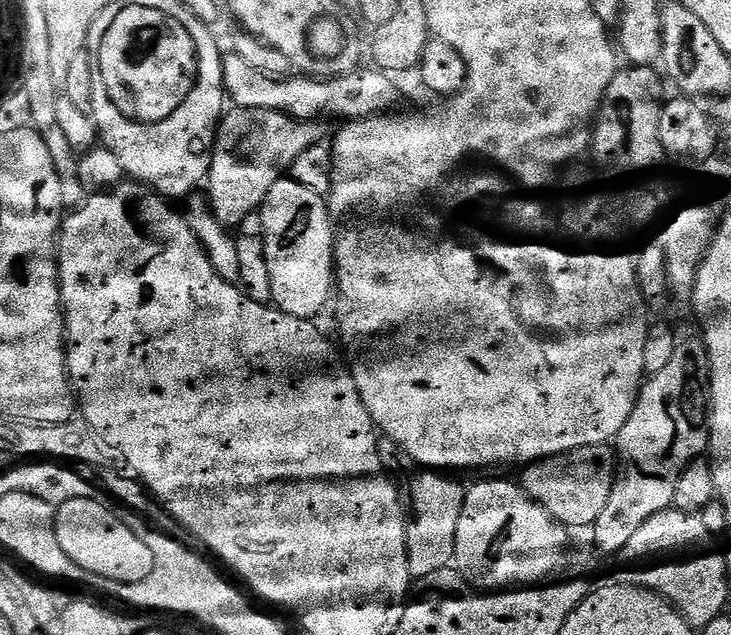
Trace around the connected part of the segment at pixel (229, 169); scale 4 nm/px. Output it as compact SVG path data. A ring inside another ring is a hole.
M236 108L230 112L221 119L216 134L206 196L220 224L239 226L264 203L270 186L285 179L294 158L298 158L302 150L310 150L310 146L321 143L325 137L323 126L316 120L296 120L285 112L261 108Z

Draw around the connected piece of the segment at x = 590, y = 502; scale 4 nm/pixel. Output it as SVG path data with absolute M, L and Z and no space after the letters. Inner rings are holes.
M608 444L582 446L527 465L523 469L522 486L531 500L541 504L565 528L588 530L601 517L609 501L617 471L617 453Z

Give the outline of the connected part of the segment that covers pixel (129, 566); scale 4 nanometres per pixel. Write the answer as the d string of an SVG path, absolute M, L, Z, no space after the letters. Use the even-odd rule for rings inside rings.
M74 498L74 502L59 505L56 508L58 543L74 563L82 566L82 570L114 582L137 584L154 570L154 554L150 554L146 542L142 542L142 538L138 538L138 534L134 534L134 530L110 509L108 504L86 498Z

